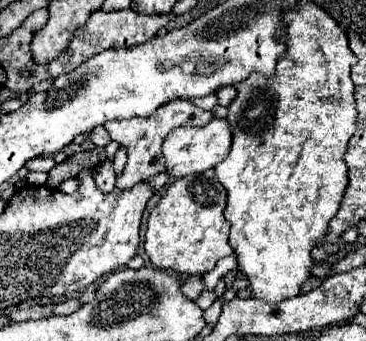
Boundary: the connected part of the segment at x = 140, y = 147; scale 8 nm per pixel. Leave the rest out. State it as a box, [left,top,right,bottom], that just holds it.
[105,98,213,190]

